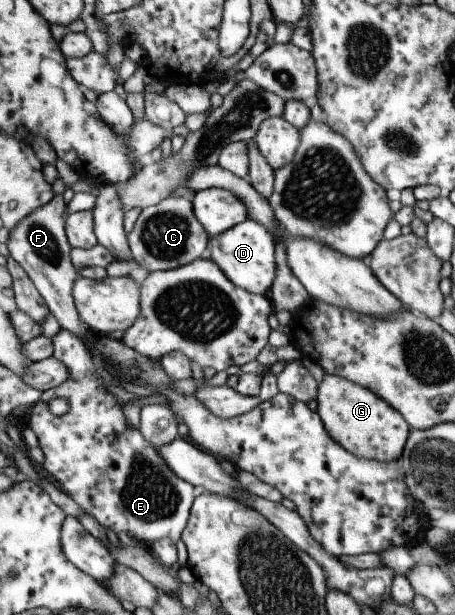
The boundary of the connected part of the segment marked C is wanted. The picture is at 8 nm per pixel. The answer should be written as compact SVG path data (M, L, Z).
M168 197L159 205L142 210L135 229L128 232L131 251L137 263L151 272L174 270L202 259L210 235L195 215L192 201L185 197Z

